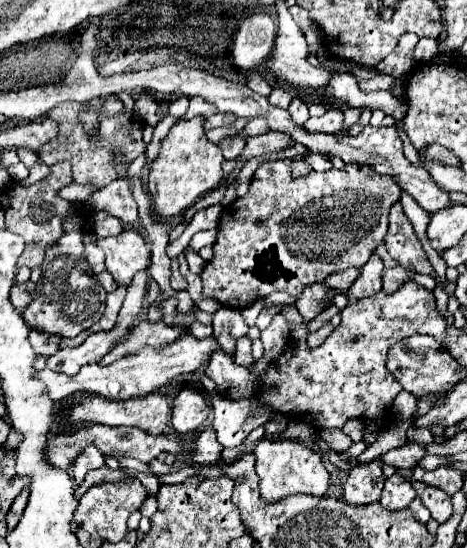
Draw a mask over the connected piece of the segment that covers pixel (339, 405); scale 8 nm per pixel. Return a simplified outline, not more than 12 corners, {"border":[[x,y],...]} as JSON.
{"border":[[414,281],[348,305],[308,349],[292,327],[258,399],[342,429],[388,415],[388,349],[446,319]]}

